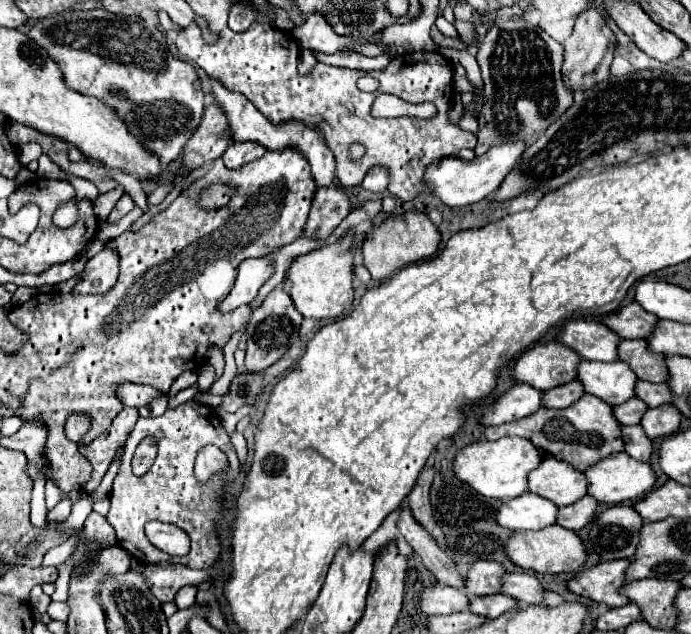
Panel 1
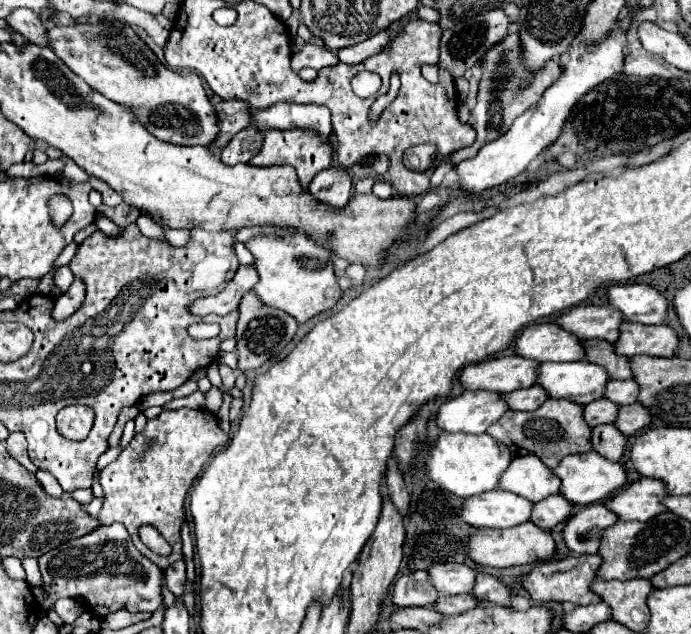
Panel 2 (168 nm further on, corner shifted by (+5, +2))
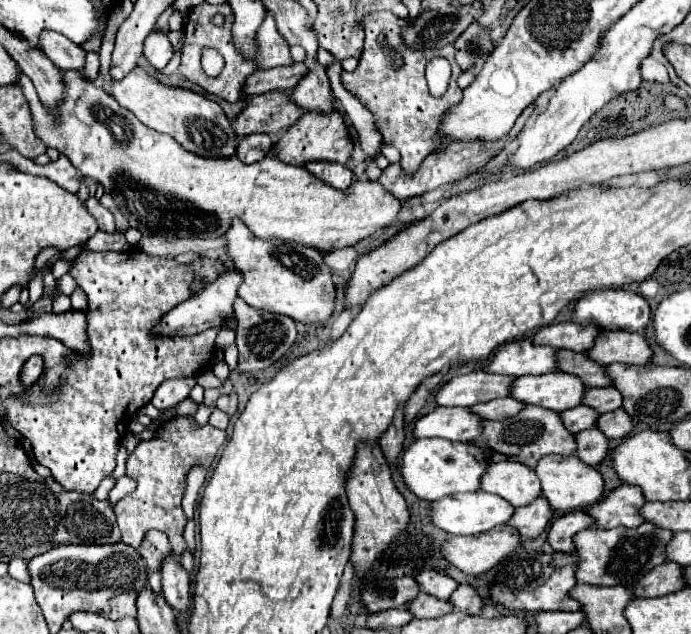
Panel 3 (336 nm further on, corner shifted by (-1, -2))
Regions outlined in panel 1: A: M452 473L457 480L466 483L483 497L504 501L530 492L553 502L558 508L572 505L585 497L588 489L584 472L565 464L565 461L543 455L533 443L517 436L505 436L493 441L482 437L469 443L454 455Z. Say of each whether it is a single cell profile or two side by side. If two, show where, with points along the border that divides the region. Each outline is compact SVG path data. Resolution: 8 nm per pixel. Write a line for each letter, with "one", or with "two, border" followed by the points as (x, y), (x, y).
A: two, border (543, 455), (540, 462), (527, 475), (528, 491)

